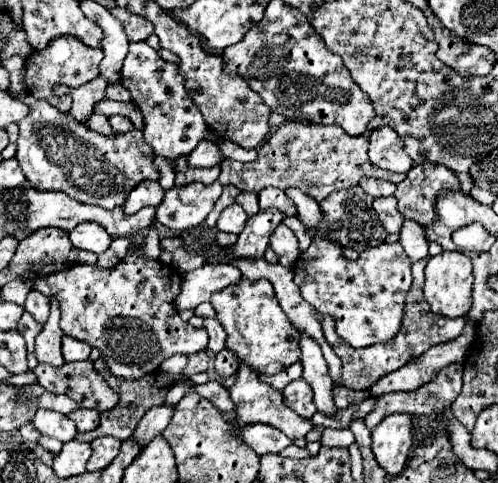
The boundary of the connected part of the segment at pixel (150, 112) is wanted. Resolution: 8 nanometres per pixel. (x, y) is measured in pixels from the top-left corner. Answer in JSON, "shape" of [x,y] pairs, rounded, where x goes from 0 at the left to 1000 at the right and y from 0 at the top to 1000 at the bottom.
{"shape":[[[275,85],[259,93],[259,110],[251,118],[243,143],[243,176],[263,193],[267,213],[287,234],[287,280],[291,296],[307,308],[311,342],[319,350],[319,383],[327,391],[343,391],[351,383],[351,337],[363,325],[376,325],[396,296],[408,288],[416,255],[404,230],[392,222],[388,205],[376,197],[367,180],[367,159],[359,155],[351,130],[327,126],[311,101],[303,101],[291,85]]]}

